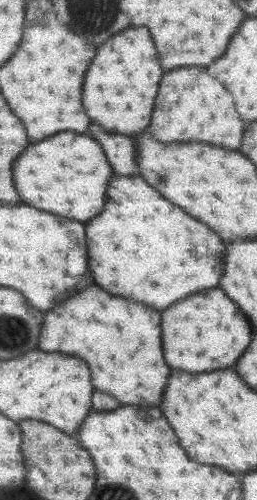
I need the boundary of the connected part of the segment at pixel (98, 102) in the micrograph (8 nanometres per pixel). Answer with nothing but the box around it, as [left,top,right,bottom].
[83,27,163,135]

